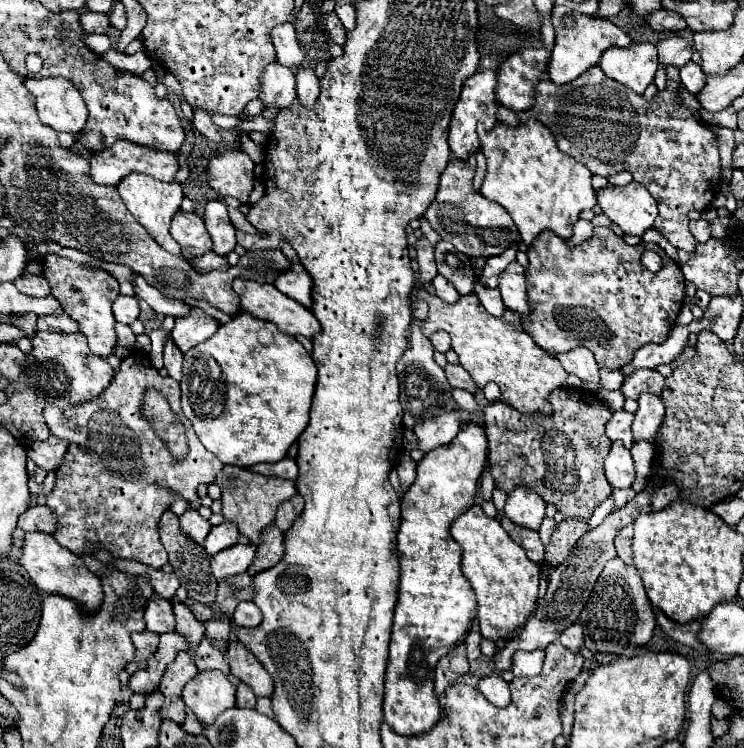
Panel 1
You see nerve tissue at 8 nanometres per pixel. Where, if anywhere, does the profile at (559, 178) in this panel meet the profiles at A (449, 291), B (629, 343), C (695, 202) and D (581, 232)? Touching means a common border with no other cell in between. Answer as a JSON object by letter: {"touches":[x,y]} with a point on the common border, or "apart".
{"A":"apart","B":{"touches":[546,230]},"C":{"touches":[553,137]},"D":{"touches":[572,230]}}

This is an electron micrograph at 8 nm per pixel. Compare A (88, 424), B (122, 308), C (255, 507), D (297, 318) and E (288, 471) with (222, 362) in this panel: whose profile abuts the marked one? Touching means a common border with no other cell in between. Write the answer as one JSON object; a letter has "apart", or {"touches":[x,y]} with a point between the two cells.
{"A":{"touches":[193,428]},"B":"apart","C":{"touches":[237,465]},"D":{"touches":[268,321]},"E":{"touches":[268,462]}}

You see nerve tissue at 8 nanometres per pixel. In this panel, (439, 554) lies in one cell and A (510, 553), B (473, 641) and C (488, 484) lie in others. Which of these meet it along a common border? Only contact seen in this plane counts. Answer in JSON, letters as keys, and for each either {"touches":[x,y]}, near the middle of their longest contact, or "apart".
{"A":{"touches":[460,560]},"B":{"touches":[470,629]},"C":{"touches":[481,474]}}

